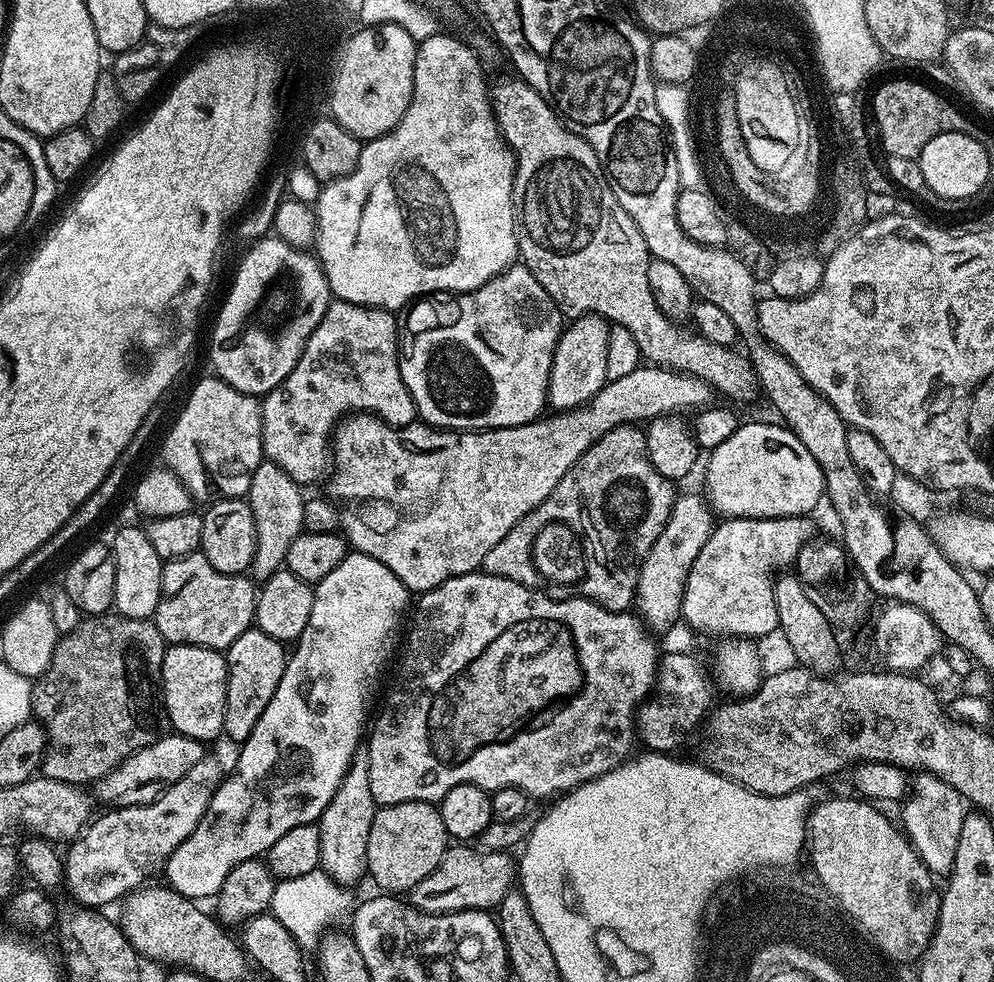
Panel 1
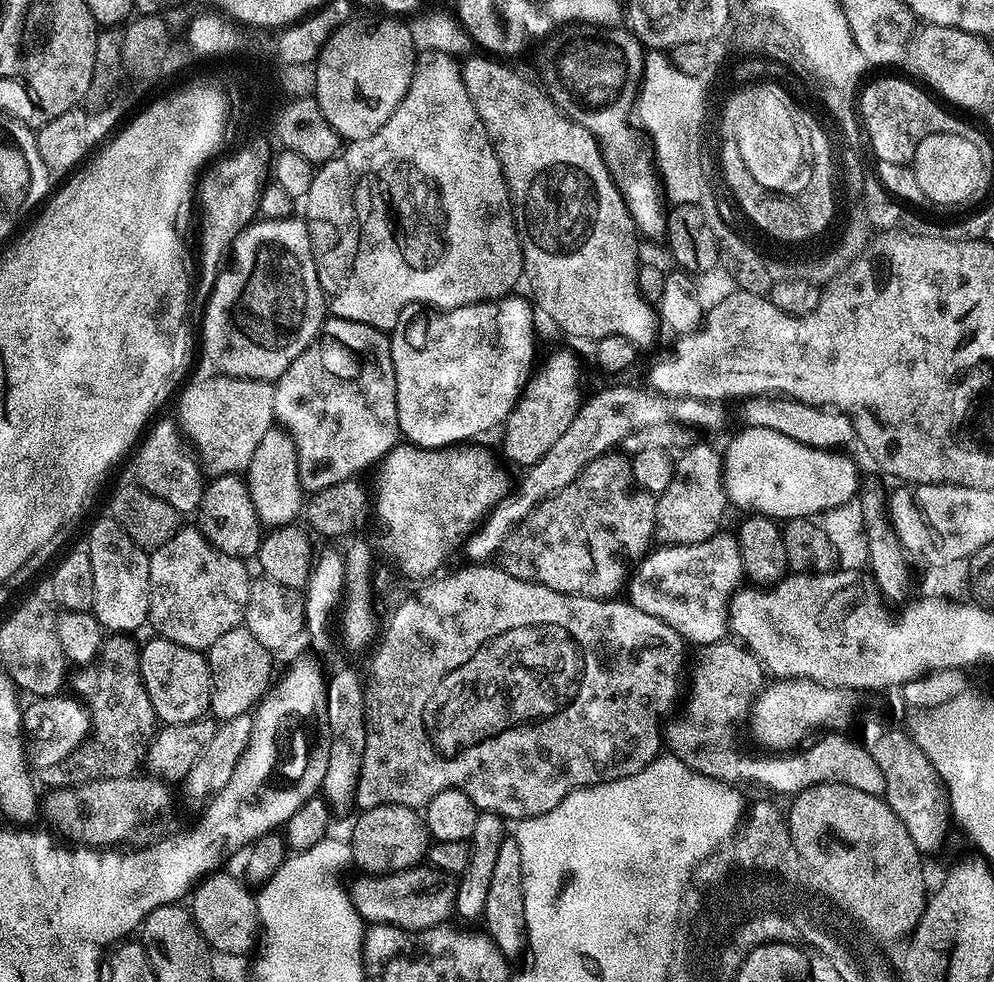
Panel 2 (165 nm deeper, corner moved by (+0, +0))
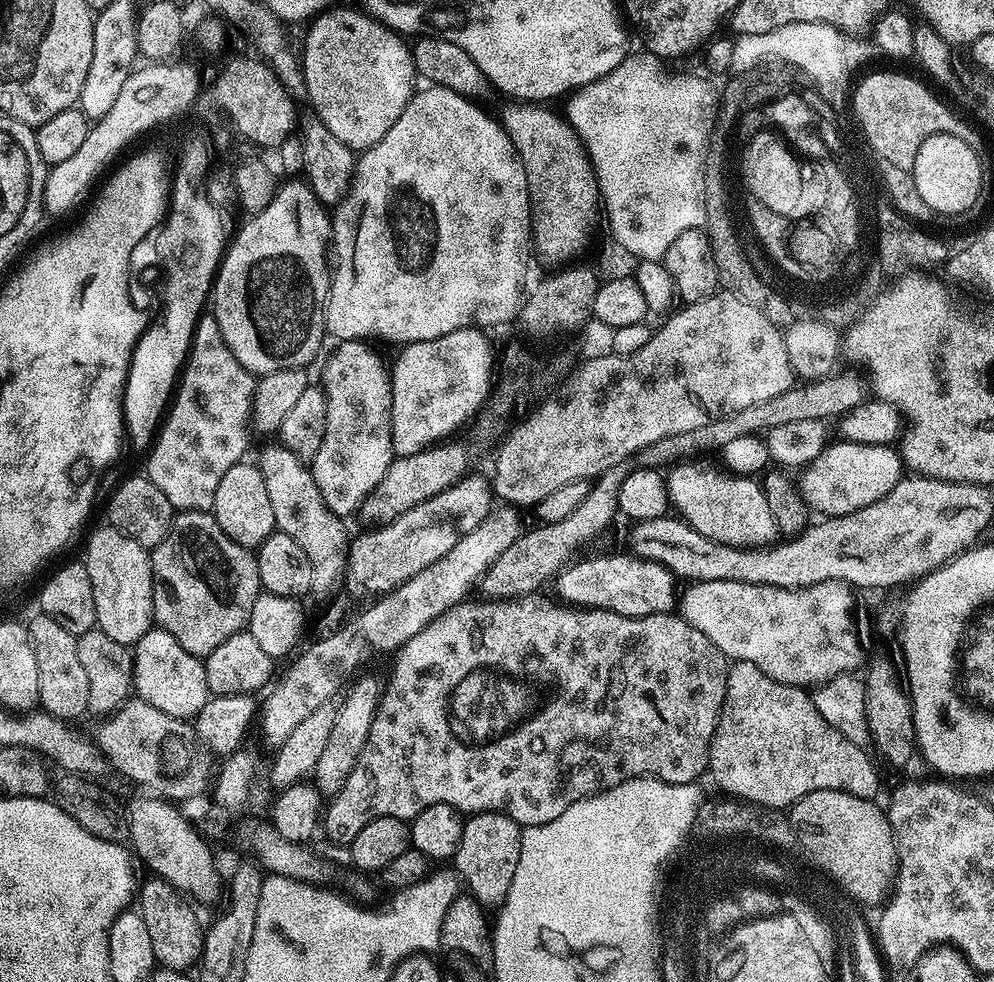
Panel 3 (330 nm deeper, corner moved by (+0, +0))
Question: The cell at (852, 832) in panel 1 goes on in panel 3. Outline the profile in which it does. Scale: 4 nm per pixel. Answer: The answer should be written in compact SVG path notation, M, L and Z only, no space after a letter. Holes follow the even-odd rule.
M814 790L791 805L795 813L795 823L799 828L808 828L808 832L820 832L816 836L816 844L820 844L820 860L832 868L832 876L855 893L862 900L871 900L874 906L880 906L887 901L896 883L896 839L888 821L888 813L879 808L876 800L858 798L842 790Z

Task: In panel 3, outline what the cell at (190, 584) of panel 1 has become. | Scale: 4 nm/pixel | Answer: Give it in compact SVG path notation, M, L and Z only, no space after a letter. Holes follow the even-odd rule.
M177 511L172 529L160 545L151 549L150 555L152 619L155 627L166 630L166 634L170 634L174 642L182 646L182 650L190 650L190 654L203 658L218 650L226 638L247 629L250 610L254 610L254 598L258 598L262 591L256 558L249 549L243 548L224 533L211 512Z

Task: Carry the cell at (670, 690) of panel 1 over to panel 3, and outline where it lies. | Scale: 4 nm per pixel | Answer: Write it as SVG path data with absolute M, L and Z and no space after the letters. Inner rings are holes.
M737 660L729 667L720 721L708 743L707 767L724 794L781 810L814 790L842 790L876 800L880 776L868 754L826 723L805 689L778 682L750 662Z

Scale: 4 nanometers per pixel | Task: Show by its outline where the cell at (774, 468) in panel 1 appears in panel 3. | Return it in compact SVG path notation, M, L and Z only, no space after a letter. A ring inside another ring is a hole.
M847 442L829 443L814 462L810 462L798 476L798 491L808 503L813 513L821 512L821 517L849 516L860 508L870 506L870 502L878 502L902 479L902 461L895 447L886 444L850 444Z

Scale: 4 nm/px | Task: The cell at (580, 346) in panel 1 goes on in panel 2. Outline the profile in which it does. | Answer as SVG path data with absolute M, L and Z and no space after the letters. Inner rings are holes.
M558 352L550 357L542 372L537 371L529 379L526 385L526 394L521 395L516 401L515 408L509 413L506 423L503 425L504 432L504 456L512 464L521 464L521 469L527 470L538 463L554 442L565 434L566 428L570 426L576 416L582 402L580 397L580 364L572 352Z

